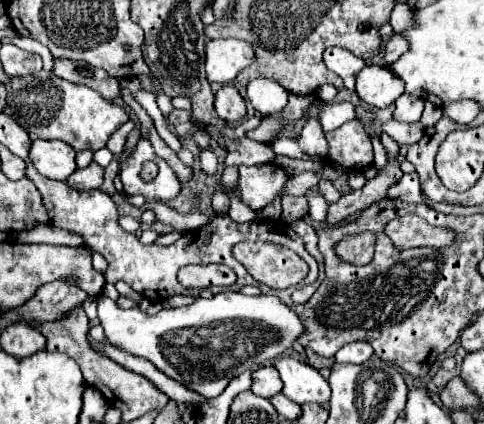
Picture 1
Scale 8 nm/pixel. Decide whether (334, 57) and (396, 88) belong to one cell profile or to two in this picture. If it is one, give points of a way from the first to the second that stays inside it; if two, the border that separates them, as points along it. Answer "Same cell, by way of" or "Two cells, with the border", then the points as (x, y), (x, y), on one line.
Two cells, with the border (355, 90), (355, 83), (358, 74), (360, 73), (360, 70), (363, 70), (364, 66), (367, 65)

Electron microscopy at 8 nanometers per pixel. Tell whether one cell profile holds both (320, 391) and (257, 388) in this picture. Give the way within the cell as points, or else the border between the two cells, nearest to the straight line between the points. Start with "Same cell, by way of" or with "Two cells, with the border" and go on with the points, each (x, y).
Two cells, with the border (272, 363), (276, 367), (276, 370), (278, 370), (280, 378), (283, 382), (283, 390), (281, 391), (281, 393)

